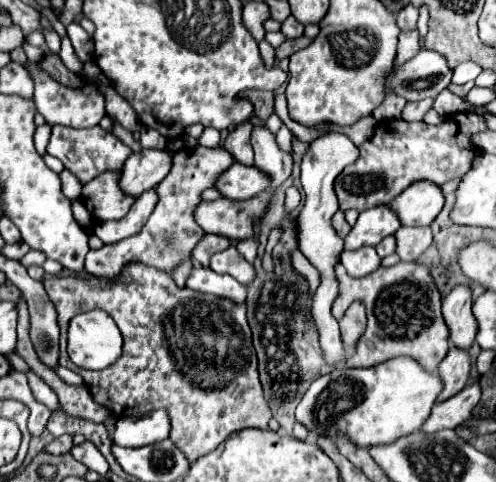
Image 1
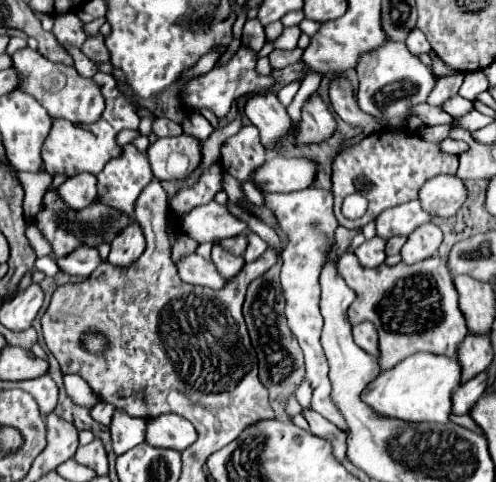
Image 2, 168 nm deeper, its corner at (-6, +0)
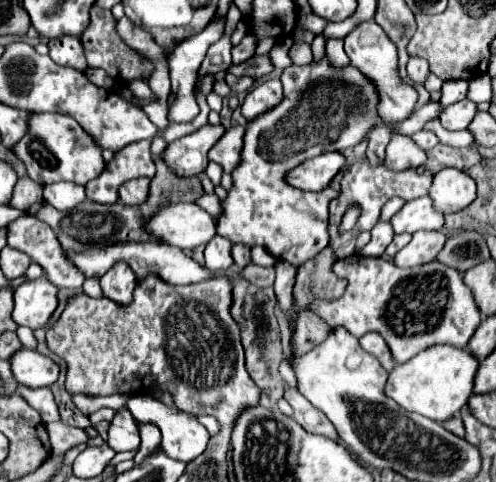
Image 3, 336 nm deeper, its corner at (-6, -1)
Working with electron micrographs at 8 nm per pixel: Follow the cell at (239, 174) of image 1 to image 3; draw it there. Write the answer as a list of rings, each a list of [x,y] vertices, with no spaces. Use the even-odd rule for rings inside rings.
[[[324,152],[292,168],[286,174],[286,182],[300,190],[318,192],[324,190],[330,184],[330,180],[338,174],[338,170],[342,170],[344,166],[346,162],[340,152]]]

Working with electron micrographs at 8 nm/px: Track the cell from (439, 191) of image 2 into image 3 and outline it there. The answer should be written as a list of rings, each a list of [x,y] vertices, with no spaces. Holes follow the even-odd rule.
[[[444,168],[434,174],[428,196],[436,212],[454,214],[464,210],[476,198],[476,184],[468,174],[456,168]]]

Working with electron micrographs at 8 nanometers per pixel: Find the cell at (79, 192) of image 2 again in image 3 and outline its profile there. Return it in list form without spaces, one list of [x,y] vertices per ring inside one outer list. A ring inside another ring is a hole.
[[[56,182],[44,188],[44,200],[56,210],[72,210],[86,198],[84,186],[70,182]]]

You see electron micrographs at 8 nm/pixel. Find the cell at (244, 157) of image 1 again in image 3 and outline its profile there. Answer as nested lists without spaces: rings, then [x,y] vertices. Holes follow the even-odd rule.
[[[232,126],[208,152],[208,158],[220,164],[226,174],[232,174],[232,170],[238,166],[238,160],[242,158],[242,136],[244,134],[246,134],[246,126]]]

